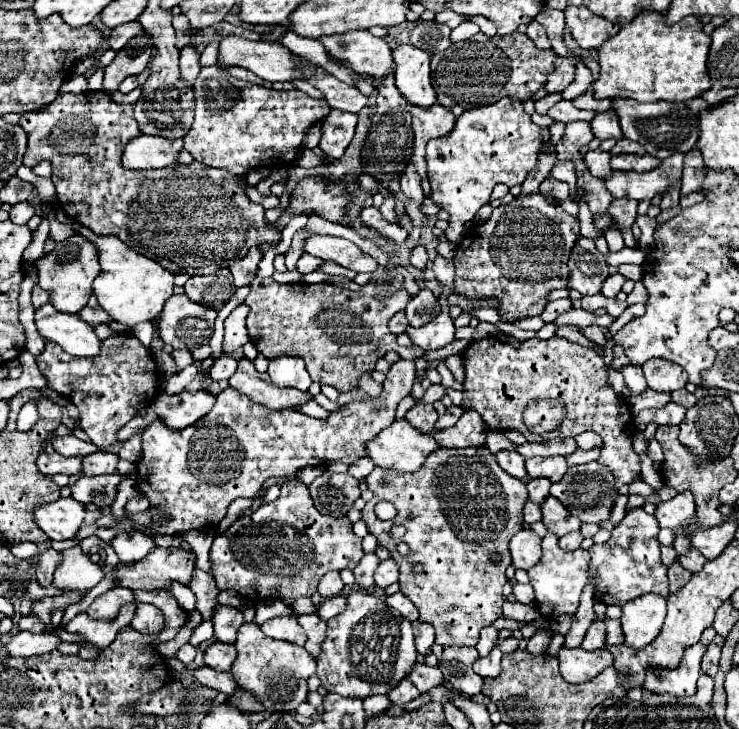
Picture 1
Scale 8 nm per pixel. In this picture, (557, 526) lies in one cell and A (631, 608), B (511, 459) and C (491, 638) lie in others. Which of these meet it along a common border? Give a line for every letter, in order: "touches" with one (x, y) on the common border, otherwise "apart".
A: apart
B: apart
C: apart

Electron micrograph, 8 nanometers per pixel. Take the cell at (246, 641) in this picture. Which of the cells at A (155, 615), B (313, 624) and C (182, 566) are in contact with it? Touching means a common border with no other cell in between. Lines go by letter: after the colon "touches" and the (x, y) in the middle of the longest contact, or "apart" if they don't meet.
A: apart
B: touches (309, 653)
C: apart

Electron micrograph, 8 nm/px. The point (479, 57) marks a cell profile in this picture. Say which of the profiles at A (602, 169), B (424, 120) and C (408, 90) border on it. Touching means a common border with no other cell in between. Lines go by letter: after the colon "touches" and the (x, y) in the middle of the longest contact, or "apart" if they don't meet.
A: apart
B: touches (443, 105)
C: touches (430, 80)

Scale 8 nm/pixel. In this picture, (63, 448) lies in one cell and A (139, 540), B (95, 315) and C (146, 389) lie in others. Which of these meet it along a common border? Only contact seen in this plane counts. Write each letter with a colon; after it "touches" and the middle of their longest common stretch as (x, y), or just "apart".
A: apart
B: apart
C: touches (95, 445)

